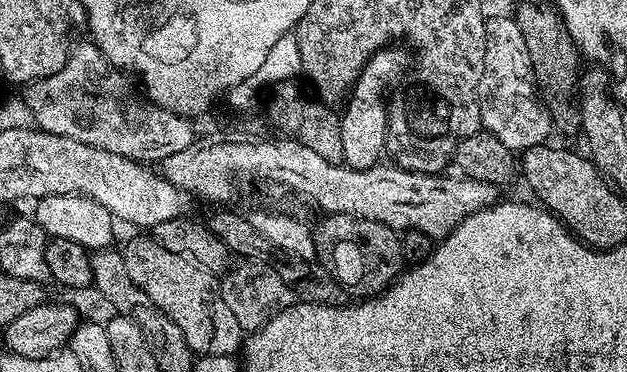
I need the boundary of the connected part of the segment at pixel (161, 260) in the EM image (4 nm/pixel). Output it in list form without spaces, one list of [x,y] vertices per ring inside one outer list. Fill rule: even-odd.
[[[153,236],[131,239],[126,246],[123,246],[123,253],[127,264],[127,273],[131,276],[131,280],[143,292],[147,292],[147,296],[151,298],[158,309],[179,326],[180,331],[183,332],[183,336],[186,338],[187,345],[189,345],[194,355],[224,354],[233,356],[240,351],[243,345],[243,331],[239,326],[239,321],[235,320],[234,313],[227,308],[226,301],[223,300],[221,283],[216,273],[205,270],[189,257],[169,252]]]

